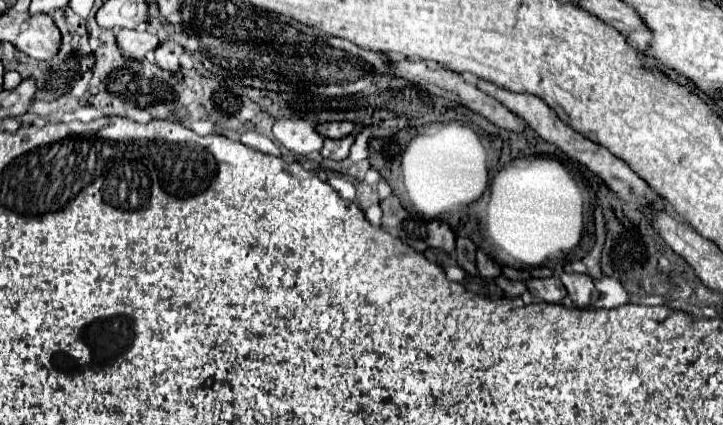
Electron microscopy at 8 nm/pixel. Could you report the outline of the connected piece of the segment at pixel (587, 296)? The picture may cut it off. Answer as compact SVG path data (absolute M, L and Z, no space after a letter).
M561 273L561 283L567 289L567 295L573 299L577 307L591 307L593 301L597 301L601 295L593 285L593 279L589 275L577 275L577 273Z

